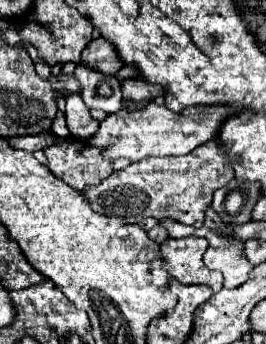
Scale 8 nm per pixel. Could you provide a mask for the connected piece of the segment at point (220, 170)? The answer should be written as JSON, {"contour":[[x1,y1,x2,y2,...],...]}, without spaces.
{"contour":[[213,138,185,156,145,158,143,162,129,164,125,170,105,178,99,186,85,190,83,196,91,204,97,202,99,214,119,216,129,220,129,224,141,224,143,218,151,216,159,222,169,218,193,228,201,228,205,210,213,200,213,192,233,180,233,176,231,162,227,162,223,146,219,146,219,140]]}

